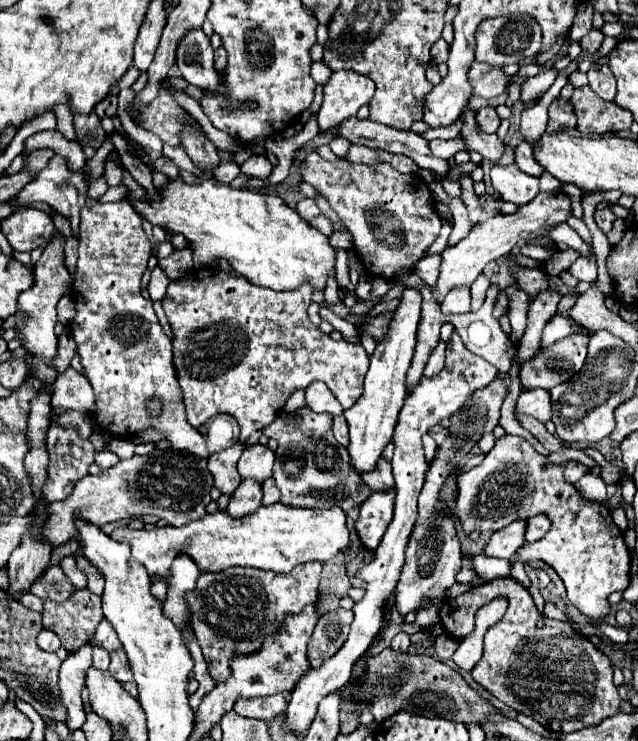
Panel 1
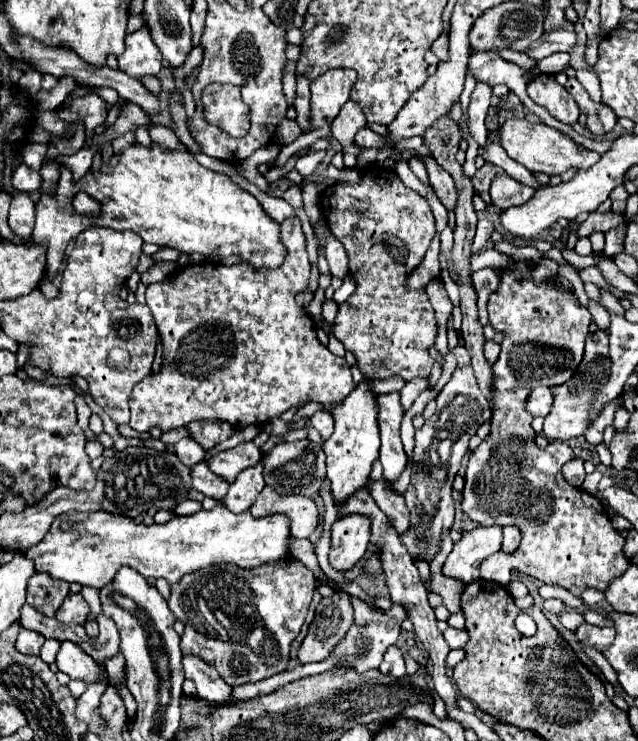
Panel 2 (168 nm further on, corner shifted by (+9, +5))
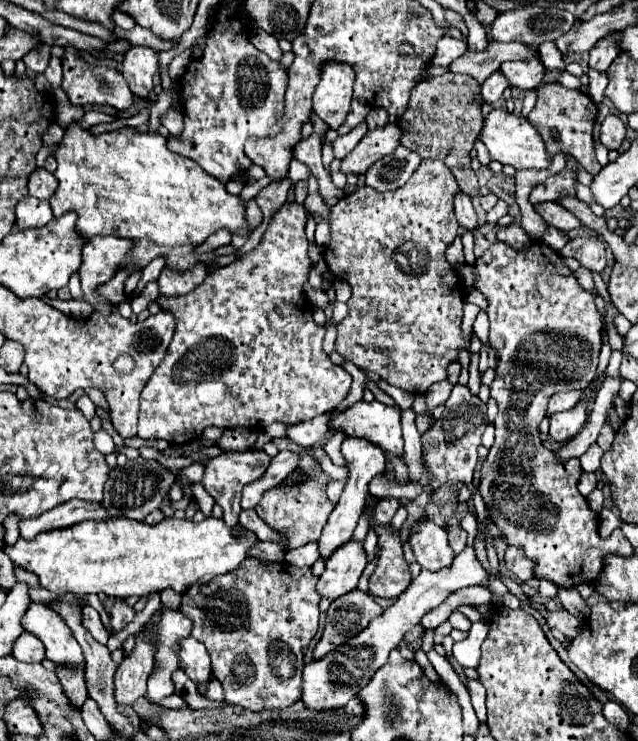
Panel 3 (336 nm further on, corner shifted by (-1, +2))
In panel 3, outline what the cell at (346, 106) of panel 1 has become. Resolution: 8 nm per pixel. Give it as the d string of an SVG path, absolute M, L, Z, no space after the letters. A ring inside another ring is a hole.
M328 61L320 71L320 83L314 91L314 113L328 123L330 129L338 129L350 111L354 71L346 63Z

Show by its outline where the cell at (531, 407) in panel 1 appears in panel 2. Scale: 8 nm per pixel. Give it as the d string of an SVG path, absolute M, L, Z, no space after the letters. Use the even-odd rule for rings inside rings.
M544 386L534 388L526 400L526 408L528 412L532 412L532 416L544 418L550 412L550 406L552 406L552 392L550 388L544 388Z

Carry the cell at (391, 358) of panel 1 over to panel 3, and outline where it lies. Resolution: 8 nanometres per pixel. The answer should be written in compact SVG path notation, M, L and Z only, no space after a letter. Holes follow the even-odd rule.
M346 437L344 443L341 445L341 452L346 457L346 469L348 469L348 479L346 479L346 489L342 491L342 497L336 505L336 509L332 511L324 531L322 531L322 537L318 539L318 553L320 553L320 559L328 559L338 547L342 547L344 543L348 543L352 539L352 533L356 529L356 523L364 511L364 505L366 505L366 497L368 497L368 483L374 475L380 475L384 473L384 467L386 467L386 457L384 457L384 451L366 441L366 439L358 439L358 437Z

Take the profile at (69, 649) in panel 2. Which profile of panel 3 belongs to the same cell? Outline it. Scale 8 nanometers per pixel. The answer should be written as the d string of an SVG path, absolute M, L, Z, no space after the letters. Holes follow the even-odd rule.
M30 603L26 615L22 617L22 627L44 643L46 659L66 665L84 663L84 655L78 641L72 637L62 617L48 605Z

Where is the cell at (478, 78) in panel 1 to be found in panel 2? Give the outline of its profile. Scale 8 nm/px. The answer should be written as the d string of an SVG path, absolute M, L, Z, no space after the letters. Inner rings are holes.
M472 52L470 60L468 60L468 70L476 78L476 82L486 82L488 86L506 84L512 92L516 92L516 96L522 100L522 104L541 119L542 123L560 130L578 144L583 144L586 148L601 155L611 148L613 141L597 142L588 139L575 132L570 125L556 120L544 107L536 105L526 94L526 80L524 80L526 70L504 60L500 54L496 54L496 52Z

